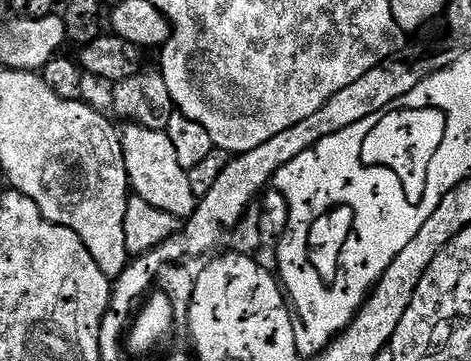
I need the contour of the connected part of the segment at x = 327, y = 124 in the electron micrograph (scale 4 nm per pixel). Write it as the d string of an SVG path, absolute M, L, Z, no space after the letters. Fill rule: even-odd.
M352 82L352 86L340 90L340 94L336 94L320 111L312 114L312 118L284 130L284 134L276 134L276 138L264 142L264 146L256 146L256 150L235 155L227 163L220 178L216 178L212 190L208 190L208 194L199 199L194 213L185 221L187 254L198 256L201 252L212 251L221 242L222 235L229 228L236 227L238 223L239 227L243 223L248 209L259 199L258 191L265 184L269 185L273 181L274 175L288 161L299 156L304 150L308 150L316 142L320 142L320 138L332 134L332 130L339 132L340 126L348 126L348 122L366 118L366 111L370 109L368 92L366 92L364 84Z

